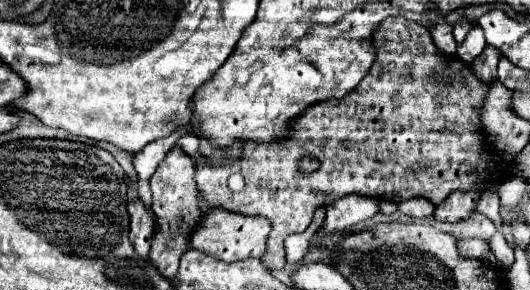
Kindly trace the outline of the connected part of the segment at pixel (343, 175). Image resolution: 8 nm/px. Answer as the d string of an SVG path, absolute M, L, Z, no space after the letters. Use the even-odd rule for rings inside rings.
M389 17L381 23L373 35L377 47L377 57L371 65L371 75L365 75L361 83L347 93L343 99L329 99L311 105L299 119L295 119L291 129L291 139L271 141L271 143L243 143L245 157L229 165L203 165L197 163L197 187L199 193L215 207L237 211L243 215L261 215L271 219L273 231L267 241L267 253L261 257L267 269L281 269L285 265L285 237L291 233L303 233L317 207L327 207L343 195L367 195L375 199L387 199L401 203L411 197L427 197L435 205L443 203L455 189L467 189L489 183L499 177L501 169L509 169L509 163L491 147L487 137L479 131L479 111L489 85L481 83L471 67L467 67L459 57L443 57L431 41L429 29L403 21L401 17ZM297 143L301 143L303 153L313 155L321 161L319 171L303 175L297 171ZM239 173L245 187L235 193L229 189L229 175Z

